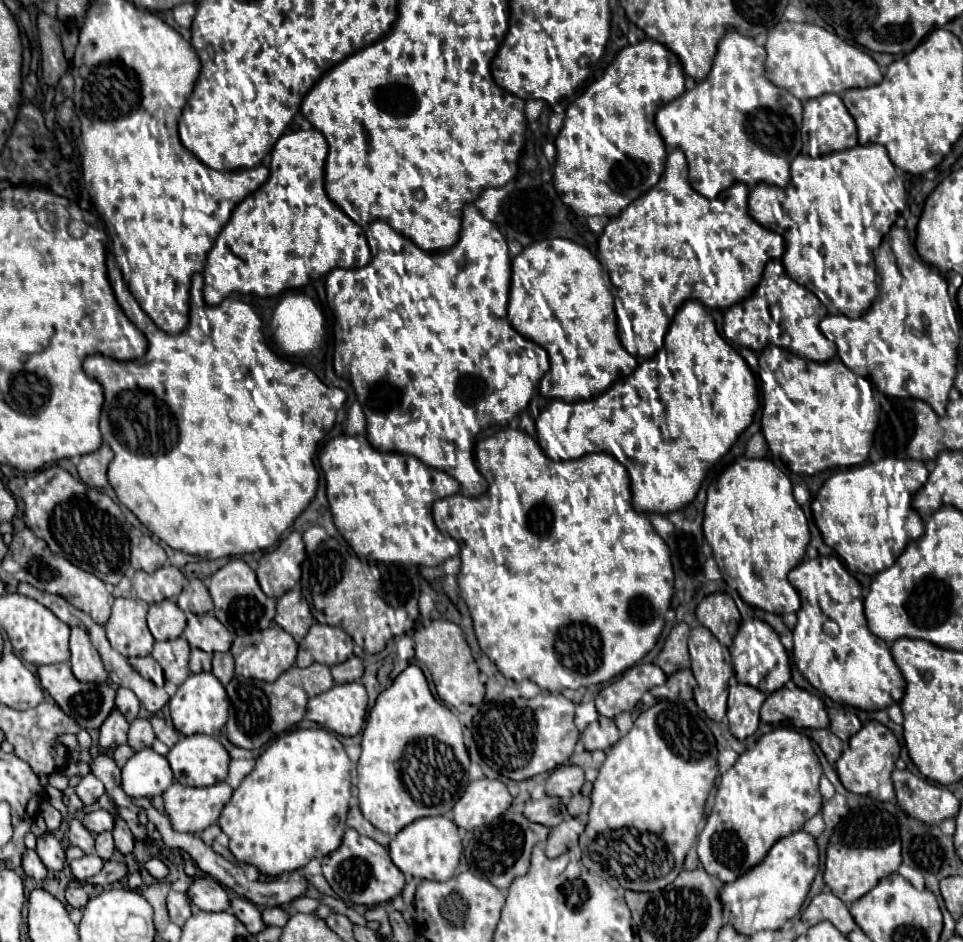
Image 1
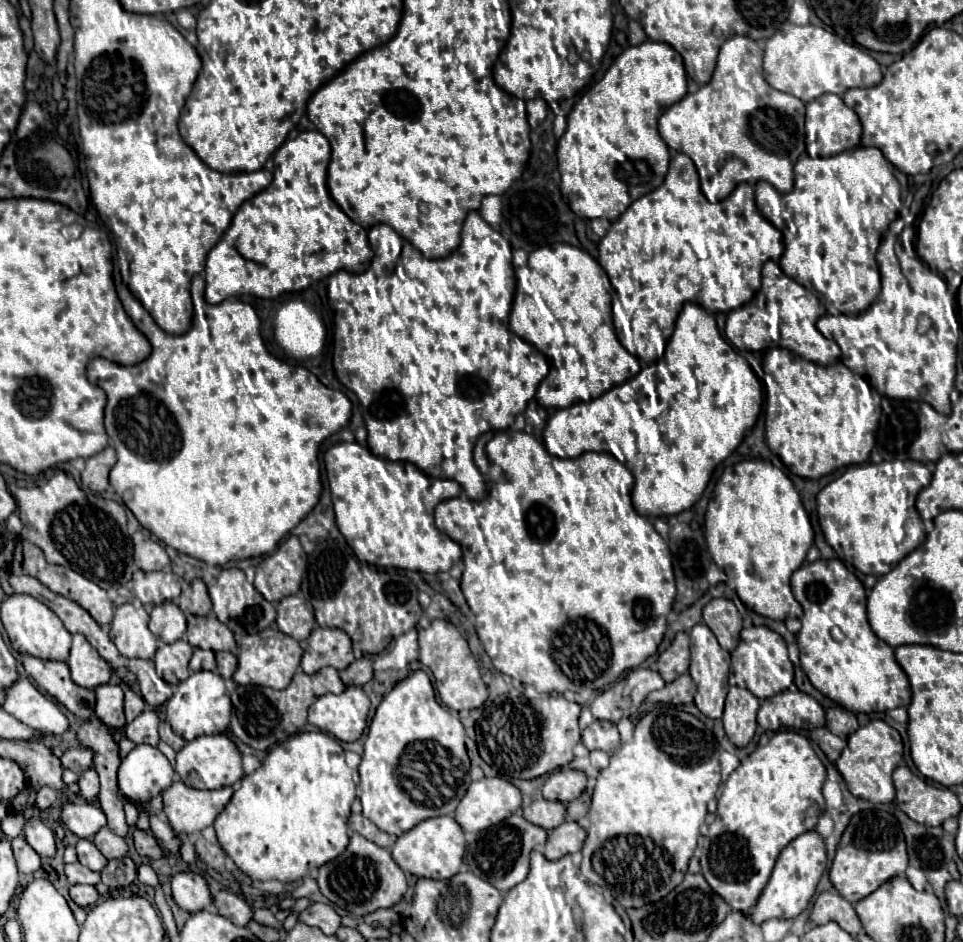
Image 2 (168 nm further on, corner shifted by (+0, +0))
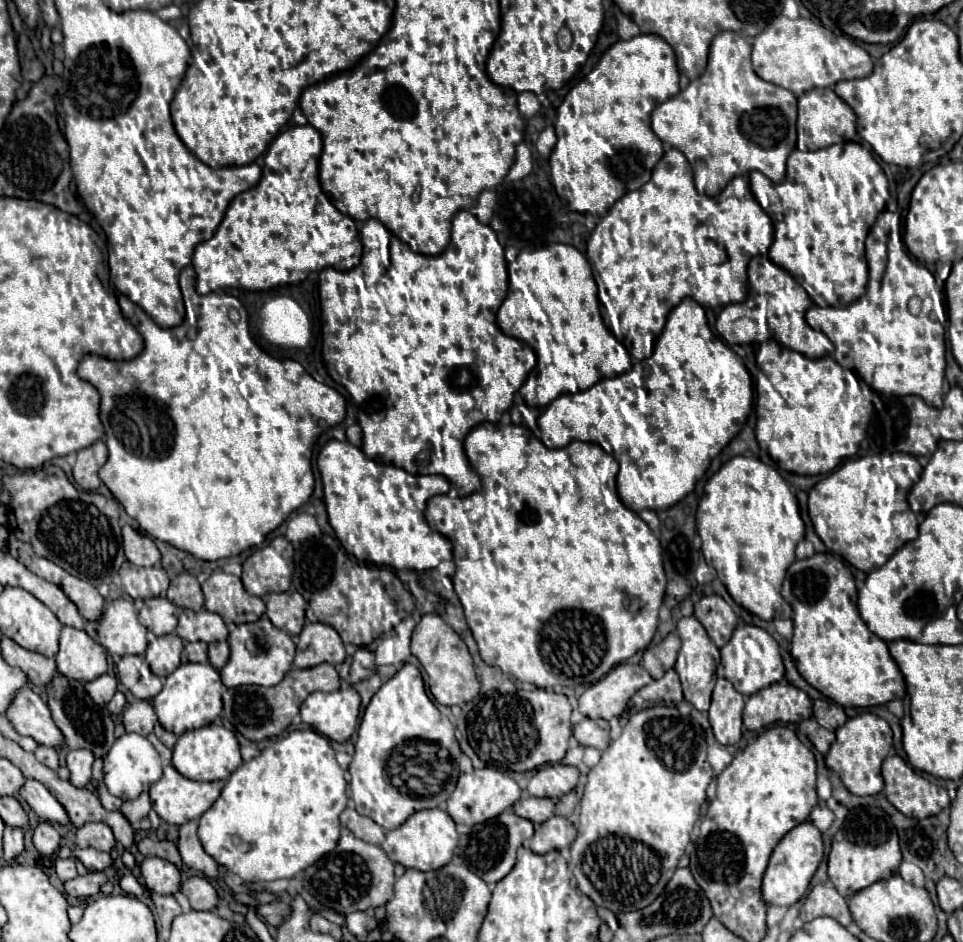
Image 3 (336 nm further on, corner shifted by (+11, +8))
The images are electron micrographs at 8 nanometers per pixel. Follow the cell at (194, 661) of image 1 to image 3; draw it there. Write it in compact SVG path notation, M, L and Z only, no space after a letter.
M187 642L181 654L181 664L209 663L208 645L204 642Z

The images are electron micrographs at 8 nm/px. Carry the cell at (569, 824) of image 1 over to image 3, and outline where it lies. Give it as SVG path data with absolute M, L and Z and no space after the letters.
M551 816L545 824L539 824L535 836L529 840L529 848L537 854L561 850L575 840L575 826L563 816Z

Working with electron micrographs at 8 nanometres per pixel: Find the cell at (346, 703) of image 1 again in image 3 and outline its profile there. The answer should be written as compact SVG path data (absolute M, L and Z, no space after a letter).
M343 684L335 692L313 692L301 704L301 720L329 740L345 742L357 728L361 698L357 690Z

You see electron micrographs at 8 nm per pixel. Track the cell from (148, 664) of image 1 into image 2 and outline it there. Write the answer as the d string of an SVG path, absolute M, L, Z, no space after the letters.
M130 660L128 670L136 676L140 694L146 704L158 706L172 696L172 688L156 674L152 660Z

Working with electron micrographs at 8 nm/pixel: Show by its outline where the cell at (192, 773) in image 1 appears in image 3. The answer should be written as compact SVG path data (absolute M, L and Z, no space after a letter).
M221 724L203 726L197 730L189 730L177 738L177 744L173 748L173 766L177 772L181 772L185 778L195 781L227 780L231 772L241 764L239 744L231 730L223 728Z

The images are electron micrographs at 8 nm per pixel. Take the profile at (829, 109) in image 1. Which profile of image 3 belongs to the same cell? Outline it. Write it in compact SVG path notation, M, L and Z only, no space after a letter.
M813 88L799 96L797 104L797 148L815 151L837 142L855 140L855 114L853 110L833 92L833 88Z

